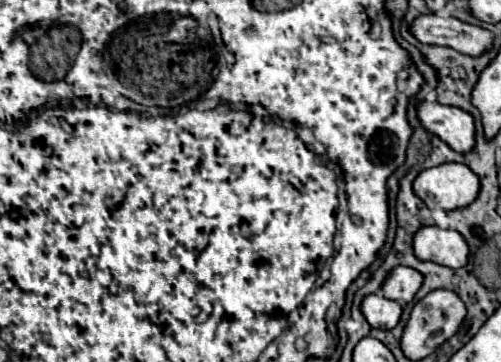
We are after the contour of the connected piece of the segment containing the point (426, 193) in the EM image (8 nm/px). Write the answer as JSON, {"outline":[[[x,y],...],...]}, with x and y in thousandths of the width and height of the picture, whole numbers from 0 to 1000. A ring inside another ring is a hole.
{"outline":[[[886,450],[842,472],[826,500],[826,528],[854,577],[906,583],[954,544],[958,494],[922,450]]]}

